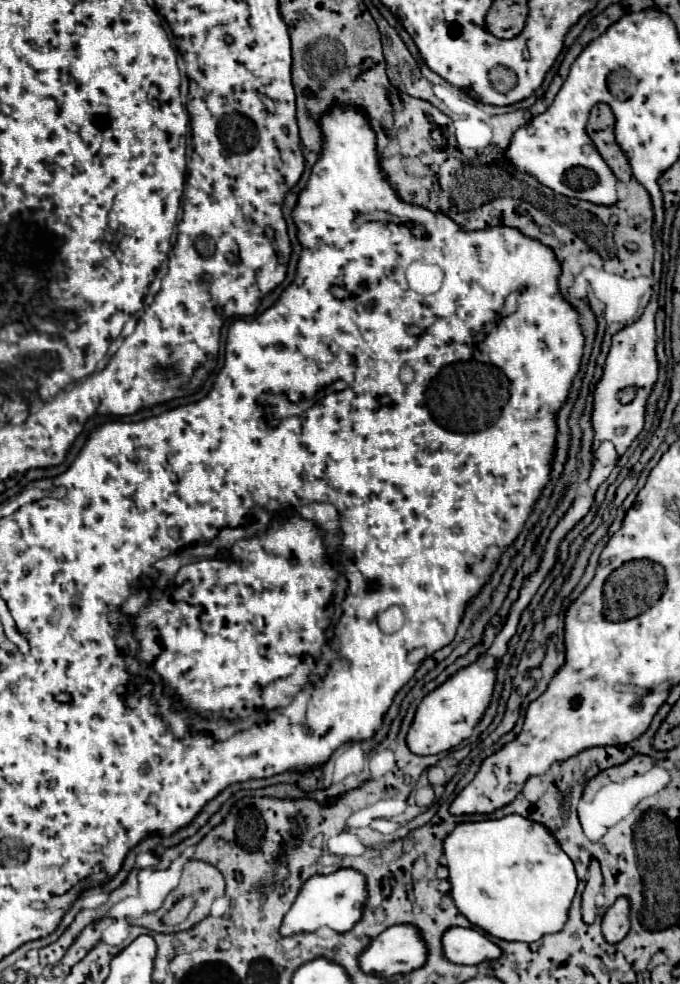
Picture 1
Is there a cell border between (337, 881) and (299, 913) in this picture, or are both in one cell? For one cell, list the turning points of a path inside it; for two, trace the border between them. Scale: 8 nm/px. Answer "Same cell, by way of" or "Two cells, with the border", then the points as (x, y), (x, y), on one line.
Same cell, by way of (318, 901)

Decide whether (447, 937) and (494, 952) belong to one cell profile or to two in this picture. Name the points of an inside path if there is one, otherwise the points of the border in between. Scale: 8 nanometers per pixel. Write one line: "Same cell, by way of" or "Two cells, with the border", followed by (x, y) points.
Same cell, by way of (470, 944)

